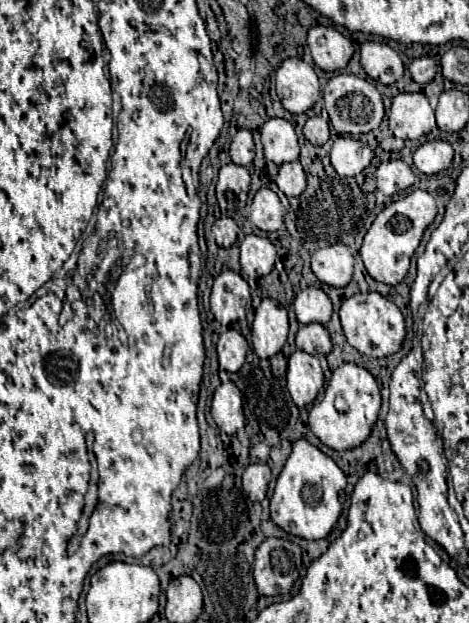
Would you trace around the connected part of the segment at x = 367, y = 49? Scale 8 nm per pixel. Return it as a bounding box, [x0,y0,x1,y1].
[360,41,404,85]

